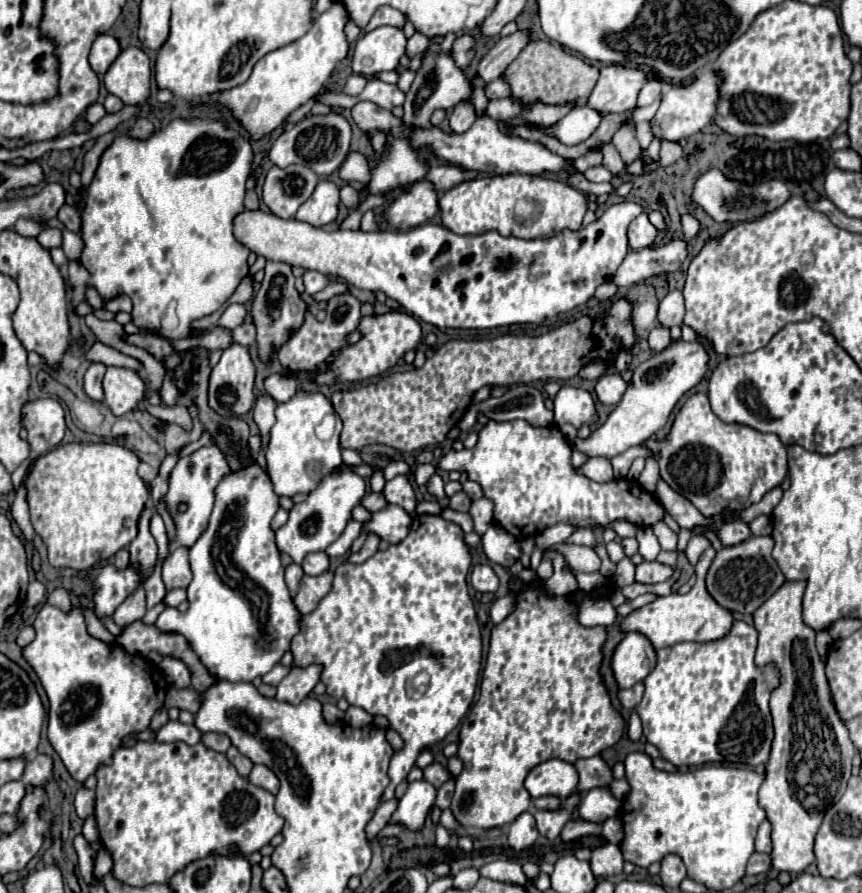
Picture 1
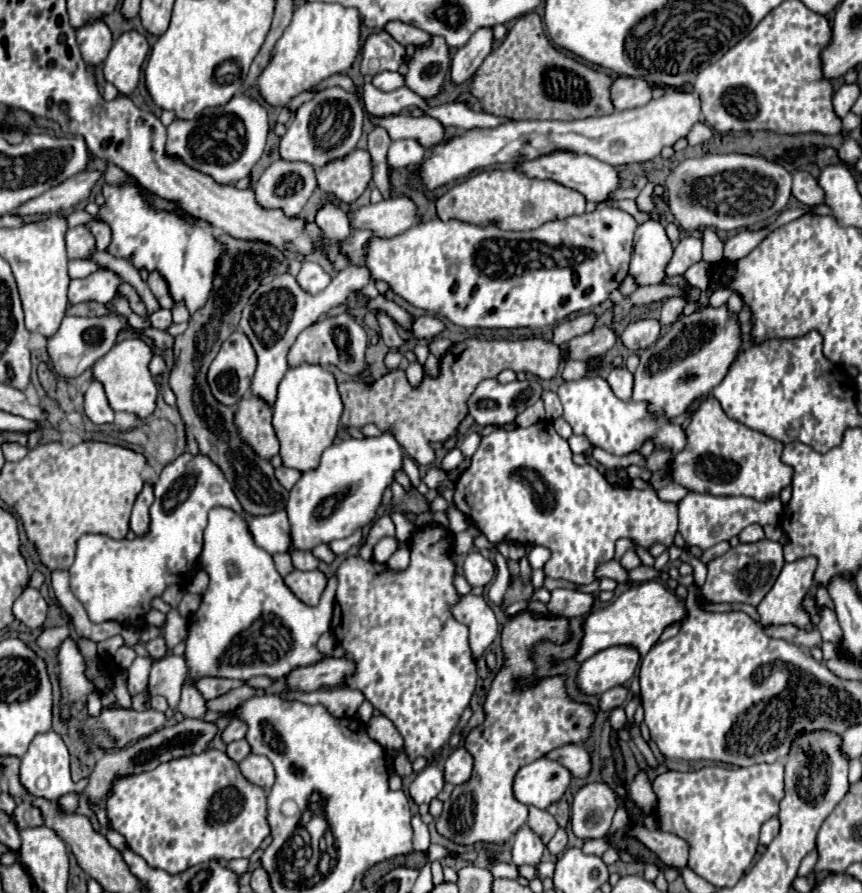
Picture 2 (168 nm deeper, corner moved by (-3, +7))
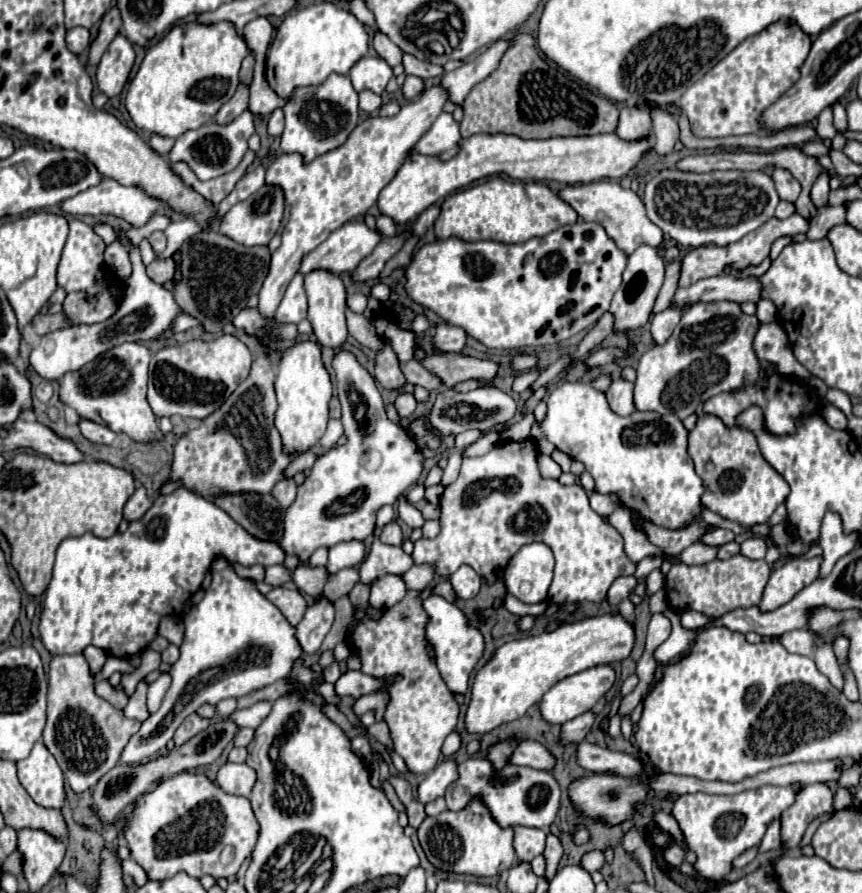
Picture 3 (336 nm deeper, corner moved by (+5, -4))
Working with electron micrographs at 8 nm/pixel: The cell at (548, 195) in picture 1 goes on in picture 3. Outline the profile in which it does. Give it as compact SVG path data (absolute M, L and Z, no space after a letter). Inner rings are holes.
M492 177L484 183L468 187L466 191L458 191L458 193L452 193L450 197L446 197L442 203L442 213L434 225L434 231L436 231L438 239L456 237L456 239L462 239L468 243L480 241L480 239L490 239L490 241L498 241L498 243L522 243L532 237L544 237L562 225L576 223L576 219L578 219L576 211L566 201L562 201L558 197L558 193L554 189L550 189L548 185L536 183L536 181L522 183L522 181L506 181L502 177Z

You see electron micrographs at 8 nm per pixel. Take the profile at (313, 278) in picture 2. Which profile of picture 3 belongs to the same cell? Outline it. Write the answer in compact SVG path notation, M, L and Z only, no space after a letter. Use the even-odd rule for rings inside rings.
M298 273L290 281L274 319L278 323L294 323L296 325L298 321L306 319L306 313L308 313L308 301L304 295L304 277Z

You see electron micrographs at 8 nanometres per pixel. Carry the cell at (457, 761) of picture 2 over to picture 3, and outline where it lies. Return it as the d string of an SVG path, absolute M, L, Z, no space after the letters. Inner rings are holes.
M470 757L468 761L462 761L458 765L458 773L460 779L452 783L446 791L446 805L450 811L462 811L474 797L480 797L488 811L492 811L492 819L496 819L496 823L504 829L518 825L548 829L556 819L560 787L548 771L536 771L510 763L502 769L496 769L488 759Z

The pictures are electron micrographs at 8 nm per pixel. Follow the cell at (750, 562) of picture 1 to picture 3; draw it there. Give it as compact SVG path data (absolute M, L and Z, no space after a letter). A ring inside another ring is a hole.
M734 555L726 561L712 561L708 565L674 565L666 575L666 599L668 605L676 611L698 611L708 617L720 617L728 611L740 607L758 605L764 593L764 587L770 577L770 567L766 561L752 561L744 555Z

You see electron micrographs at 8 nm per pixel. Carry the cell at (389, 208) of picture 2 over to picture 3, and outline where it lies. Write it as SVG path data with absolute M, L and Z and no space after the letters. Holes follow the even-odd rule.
M348 221L340 229L332 231L324 243L320 243L302 259L298 273L308 275L318 269L332 271L334 275L350 273L374 251L378 243L378 231L368 229L362 221Z

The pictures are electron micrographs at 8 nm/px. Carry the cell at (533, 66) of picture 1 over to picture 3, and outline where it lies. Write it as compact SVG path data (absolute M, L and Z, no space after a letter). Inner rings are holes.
M528 33L516 35L514 45L502 57L498 69L470 91L462 109L462 137L480 133L506 133L520 139L600 135L614 133L620 115L616 103L588 89L564 69L548 65L538 55L536 43Z

